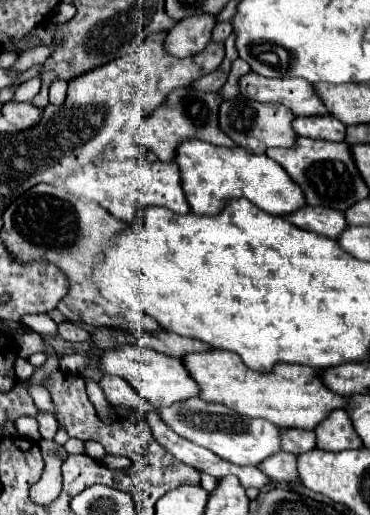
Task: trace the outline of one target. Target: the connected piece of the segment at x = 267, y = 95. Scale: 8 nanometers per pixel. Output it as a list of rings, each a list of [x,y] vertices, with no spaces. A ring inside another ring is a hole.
[[[248,73],[240,79],[240,93],[254,101],[280,103],[292,107],[298,117],[328,115],[314,85],[306,79],[268,79],[256,73]]]

